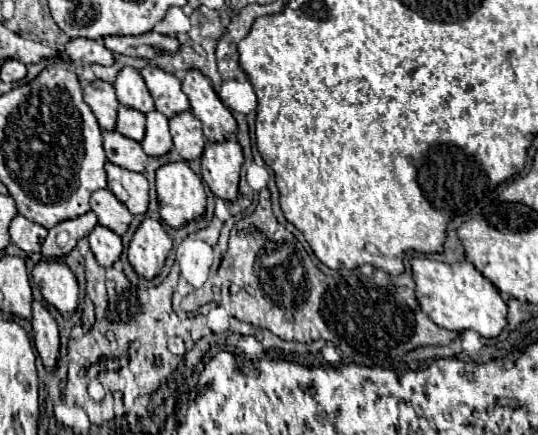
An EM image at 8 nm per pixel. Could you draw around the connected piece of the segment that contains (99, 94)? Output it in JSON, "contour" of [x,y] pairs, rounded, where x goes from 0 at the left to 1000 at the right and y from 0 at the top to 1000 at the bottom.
{"contour":[[[177,184],[165,189],[154,202],[154,225],[158,234],[169,244],[188,299],[206,299],[214,294],[217,280],[217,244],[221,230],[214,221],[214,202],[210,193],[195,189],[195,184]]]}

